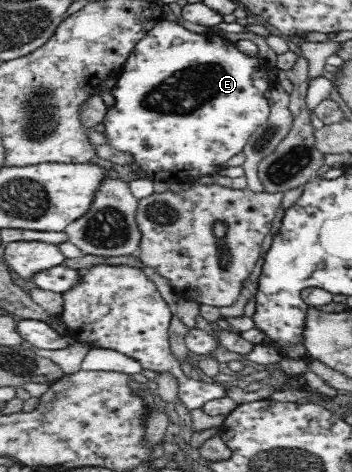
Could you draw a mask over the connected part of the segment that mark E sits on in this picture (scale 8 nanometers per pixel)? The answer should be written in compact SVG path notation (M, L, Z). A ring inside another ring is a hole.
M163 20L156 23L136 44L129 53L129 57L122 65L122 69L116 74L117 84L112 88L112 95L115 98L115 105L107 108L103 125L105 125L105 138L109 141L111 147L133 156L133 162L137 167L143 169L143 176L151 180L173 182L192 183L202 175L212 175L220 171L224 167L226 161L233 156L243 152L245 145L249 142L249 137L253 132L261 127L269 115L271 115L271 106L265 98L265 91L270 90L275 85L275 81L269 78L269 73L274 71L269 63L257 57L247 57L241 51L225 43L226 39L221 39L221 35L199 35L199 33L191 32L177 22Z

